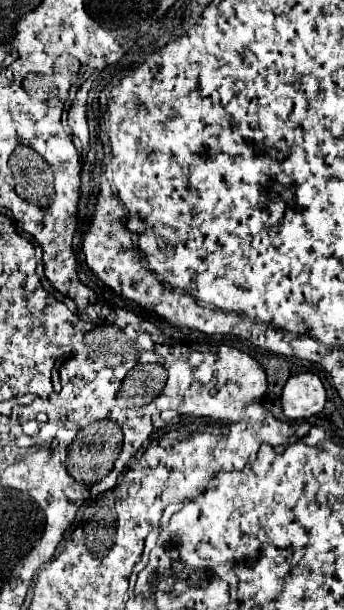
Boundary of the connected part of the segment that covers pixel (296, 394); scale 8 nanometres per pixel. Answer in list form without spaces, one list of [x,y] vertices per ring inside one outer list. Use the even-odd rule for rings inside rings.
[[[302,372],[288,378],[282,390],[282,412],[290,420],[302,420],[318,414],[326,404],[326,390],[316,374]]]

